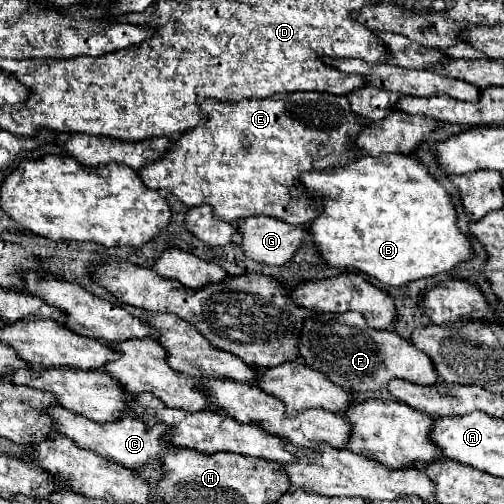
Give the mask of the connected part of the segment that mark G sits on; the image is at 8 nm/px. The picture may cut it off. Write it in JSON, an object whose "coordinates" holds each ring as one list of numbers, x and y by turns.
{"coordinates":[[245,217,237,223,241,233,241,251,245,257,265,263,283,265,297,253,301,241,309,235,305,227,285,225,269,217]]}

